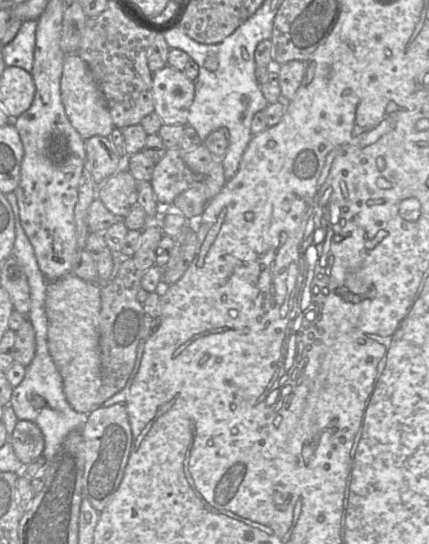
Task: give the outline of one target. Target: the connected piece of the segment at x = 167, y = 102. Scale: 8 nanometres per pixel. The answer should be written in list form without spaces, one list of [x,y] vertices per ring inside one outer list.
[[[168,64],[153,73],[154,112],[164,125],[189,126],[187,119],[195,95],[194,81]]]

